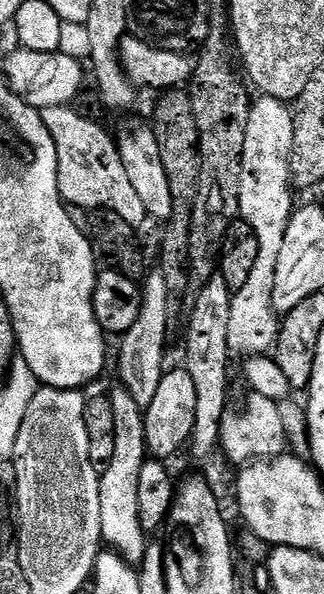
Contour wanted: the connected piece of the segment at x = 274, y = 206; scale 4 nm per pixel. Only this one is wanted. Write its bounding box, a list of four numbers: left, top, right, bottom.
[229,96,296,359]

